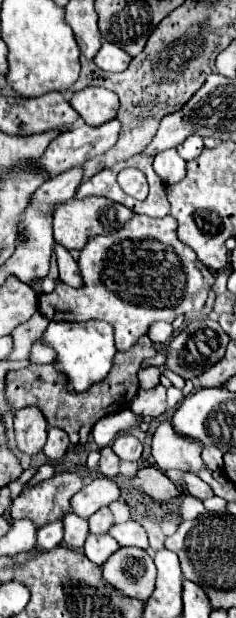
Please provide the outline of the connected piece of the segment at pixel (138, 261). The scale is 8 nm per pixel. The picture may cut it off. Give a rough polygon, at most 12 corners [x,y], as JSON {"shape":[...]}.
{"shape":[[134,215],[80,251],[50,321],[108,321],[128,351],[200,311],[214,273],[176,221]]}

